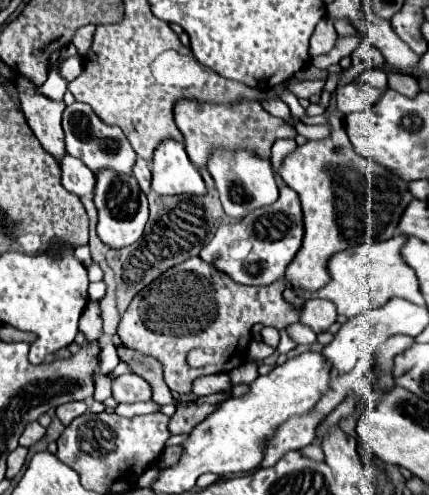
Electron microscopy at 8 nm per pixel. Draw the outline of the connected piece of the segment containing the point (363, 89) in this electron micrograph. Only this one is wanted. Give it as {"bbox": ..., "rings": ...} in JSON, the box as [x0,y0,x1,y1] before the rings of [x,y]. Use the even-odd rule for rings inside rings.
{"bbox":[337,85,383,115],"rings":[[[343,85],[337,89],[337,109],[343,115],[349,115],[353,111],[365,111],[367,107],[371,107],[371,103],[375,103],[375,99],[379,99],[383,91],[371,87],[371,85]]]}

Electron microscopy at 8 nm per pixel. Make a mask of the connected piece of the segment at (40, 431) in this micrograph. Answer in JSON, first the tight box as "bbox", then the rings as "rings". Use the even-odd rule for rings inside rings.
{"bbox":[19,423,45,447],"rings":[[[29,423],[29,425],[25,427],[21,439],[19,439],[19,445],[31,447],[31,445],[35,445],[43,435],[45,435],[45,429],[43,429],[39,423]]]}

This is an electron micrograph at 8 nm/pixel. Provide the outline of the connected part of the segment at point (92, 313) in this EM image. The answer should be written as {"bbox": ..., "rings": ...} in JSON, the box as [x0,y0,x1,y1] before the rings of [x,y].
{"bbox":[79,301,101,341],"rings":[[[89,301],[87,309],[83,311],[79,319],[79,329],[87,335],[89,341],[95,341],[101,337],[101,323],[99,323],[99,305],[97,301]]]}

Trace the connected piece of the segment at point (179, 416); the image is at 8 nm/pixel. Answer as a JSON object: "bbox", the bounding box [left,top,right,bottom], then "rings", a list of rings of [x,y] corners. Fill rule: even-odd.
{"bbox":[171,405,215,433],"rings":[[[179,405],[177,413],[171,417],[171,433],[191,433],[191,429],[203,421],[215,407],[213,405]]]}

